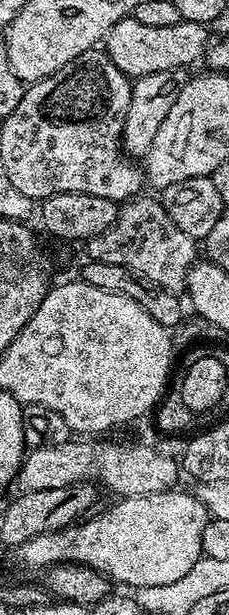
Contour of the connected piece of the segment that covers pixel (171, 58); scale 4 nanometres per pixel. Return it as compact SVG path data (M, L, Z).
M126 16L113 26L104 40L104 51L110 62L127 78L135 79L148 73L173 72L176 69L198 62L205 56L210 43L207 26L203 23L182 20L176 25L151 28Z

